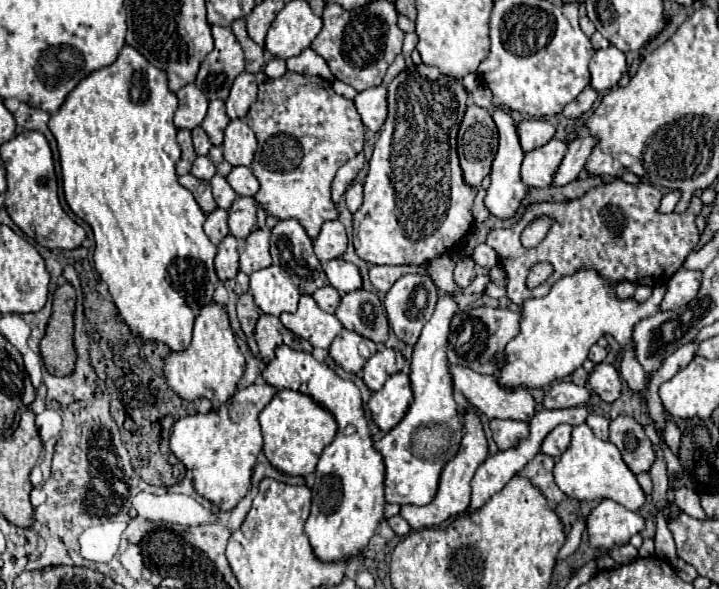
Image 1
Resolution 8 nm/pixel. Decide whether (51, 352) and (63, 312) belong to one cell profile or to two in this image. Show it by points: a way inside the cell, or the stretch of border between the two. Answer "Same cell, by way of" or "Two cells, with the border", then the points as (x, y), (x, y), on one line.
Same cell, by way of (63, 334)

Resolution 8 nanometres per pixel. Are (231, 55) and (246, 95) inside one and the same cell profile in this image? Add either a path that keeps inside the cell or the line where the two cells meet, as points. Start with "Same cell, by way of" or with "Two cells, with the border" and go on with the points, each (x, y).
Two cells, with the border (225, 100), (229, 97), (230, 89), (236, 77), (245, 70)

